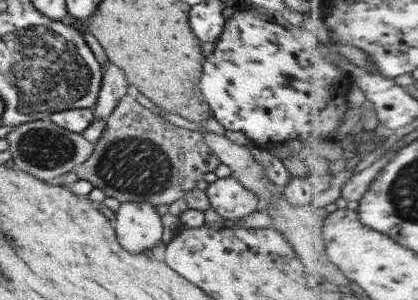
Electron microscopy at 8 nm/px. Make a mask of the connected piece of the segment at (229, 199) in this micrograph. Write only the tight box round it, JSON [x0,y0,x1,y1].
[206,178,262,221]

